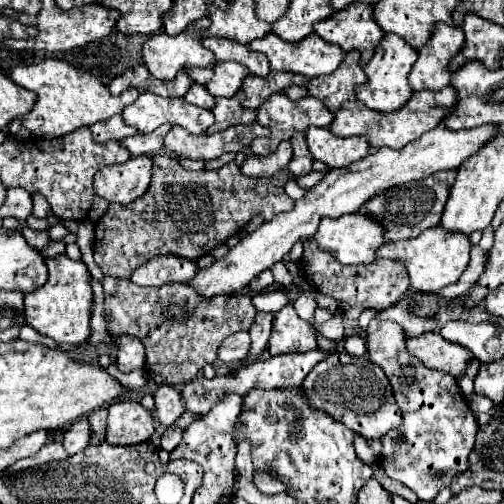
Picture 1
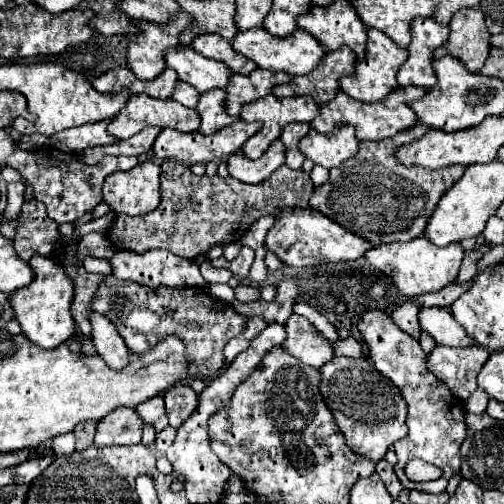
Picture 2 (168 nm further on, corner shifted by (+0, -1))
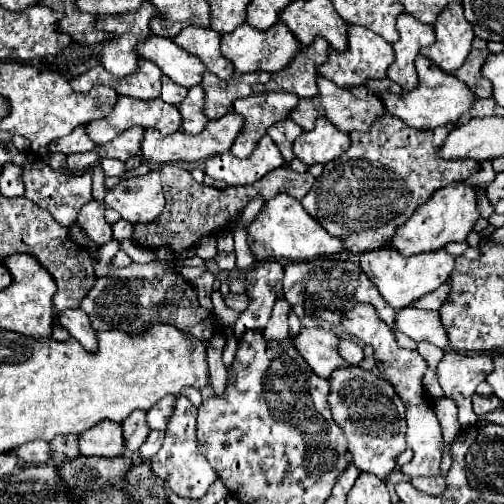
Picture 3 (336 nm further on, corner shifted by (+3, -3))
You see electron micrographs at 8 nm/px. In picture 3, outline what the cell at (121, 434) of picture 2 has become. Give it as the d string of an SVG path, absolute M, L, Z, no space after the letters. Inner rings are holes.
M101 421L95 429L81 433L79 453L81 455L99 455L99 457L119 457L125 451L123 427L121 423Z

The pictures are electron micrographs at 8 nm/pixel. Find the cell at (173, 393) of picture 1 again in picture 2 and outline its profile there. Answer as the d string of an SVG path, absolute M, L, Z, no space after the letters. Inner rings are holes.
M162 395L148 399L146 403L136 407L138 417L144 421L144 425L152 425L154 431L162 431L168 423L166 423L166 409L162 403Z

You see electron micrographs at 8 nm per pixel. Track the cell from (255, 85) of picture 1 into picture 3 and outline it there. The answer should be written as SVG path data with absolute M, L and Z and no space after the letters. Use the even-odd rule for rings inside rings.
M213 73L203 75L201 87L205 91L205 109L203 109L203 113L209 119L223 117L225 113L229 113L233 101L239 99L237 89L229 81L223 81L223 79L215 77Z

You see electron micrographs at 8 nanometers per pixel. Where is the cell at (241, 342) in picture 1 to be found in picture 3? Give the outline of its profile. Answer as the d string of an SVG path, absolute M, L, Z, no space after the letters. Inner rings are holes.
M263 261L247 273L249 307L235 323L235 337L243 337L247 329L263 329L271 317L271 309L277 301L277 293L283 283L283 265L279 261Z

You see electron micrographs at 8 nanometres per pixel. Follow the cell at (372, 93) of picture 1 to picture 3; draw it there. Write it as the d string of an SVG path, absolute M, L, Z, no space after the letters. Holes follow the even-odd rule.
M349 25L349 49L345 53L331 51L329 61L319 67L319 75L327 77L329 81L335 81L337 85L343 85L345 89L355 89L371 79L385 79L387 69L393 61L395 61L395 53L391 43L387 43L377 33L371 33L371 29L367 27Z

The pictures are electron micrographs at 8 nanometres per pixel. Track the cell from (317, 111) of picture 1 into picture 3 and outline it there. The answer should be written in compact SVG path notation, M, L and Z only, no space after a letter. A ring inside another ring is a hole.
M286 91L253 93L245 99L237 99L233 111L245 117L245 125L235 139L231 153L239 159L251 155L259 139L267 133L267 127L287 119L299 100L296 94Z

